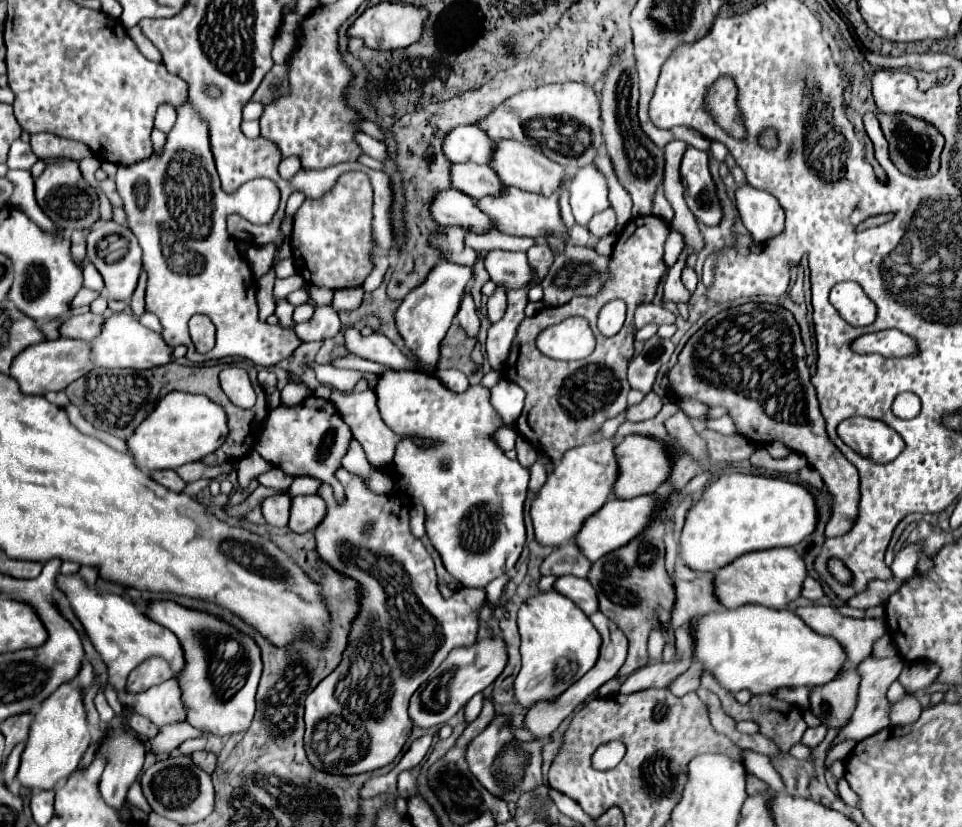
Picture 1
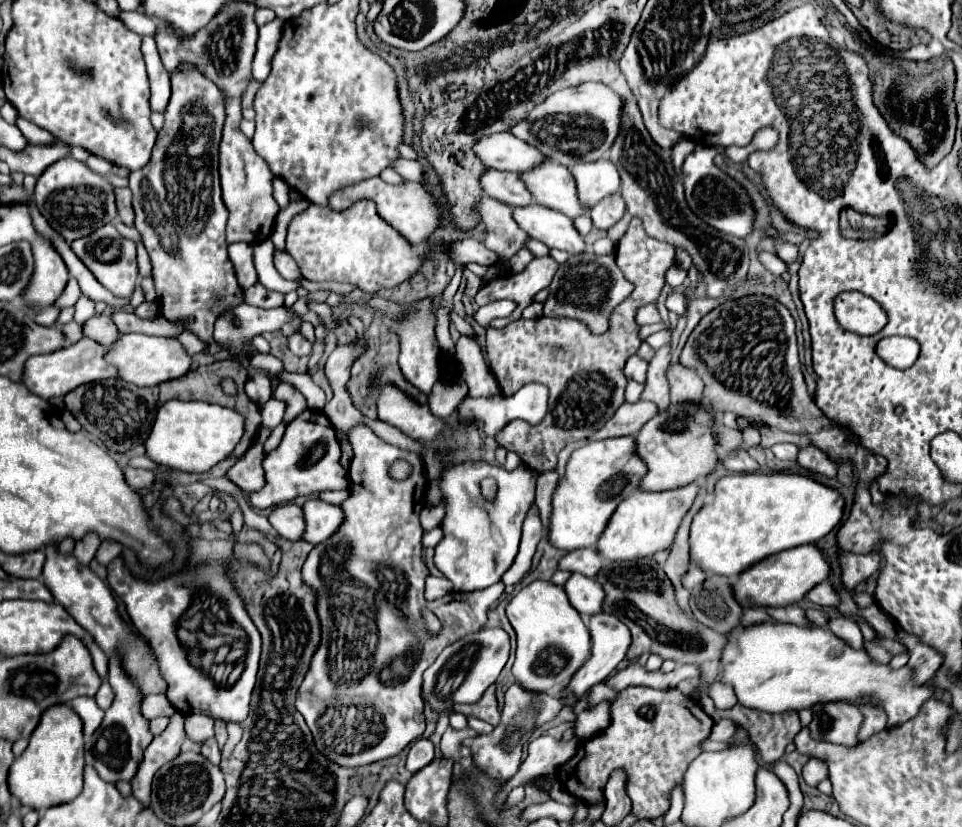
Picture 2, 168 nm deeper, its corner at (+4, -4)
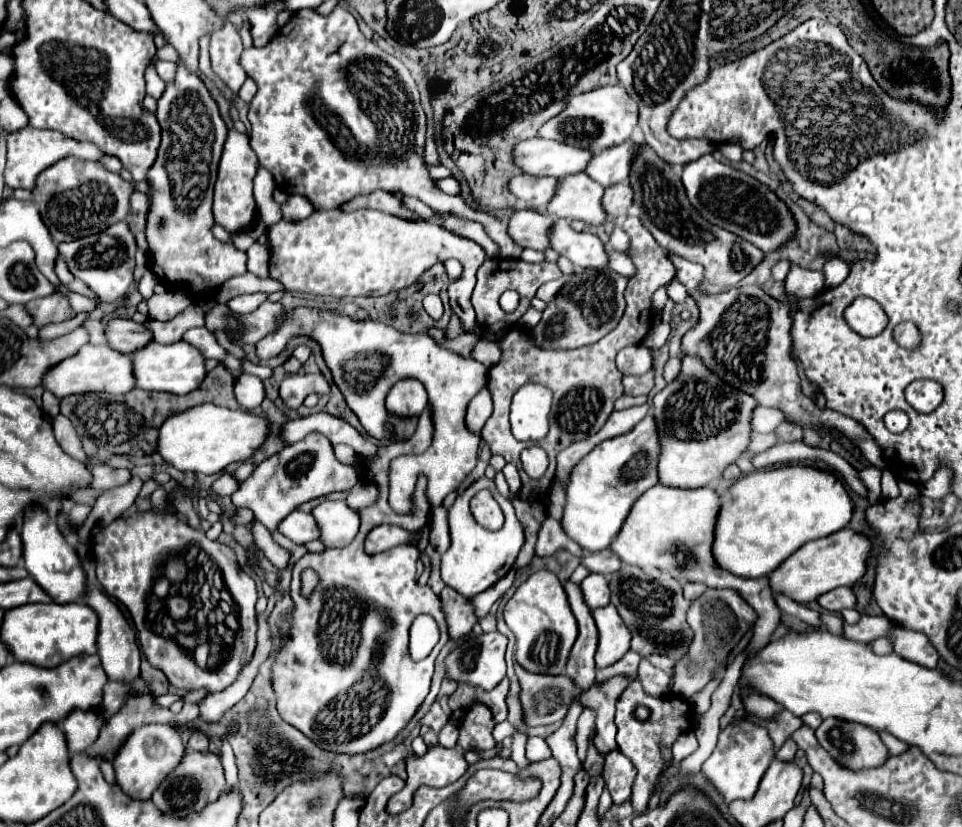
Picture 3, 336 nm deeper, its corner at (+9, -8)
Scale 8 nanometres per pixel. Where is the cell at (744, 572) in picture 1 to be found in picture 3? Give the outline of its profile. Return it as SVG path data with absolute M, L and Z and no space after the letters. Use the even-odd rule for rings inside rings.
M843 528L831 536L811 540L805 546L801 546L795 554L791 554L769 576L771 588L775 594L783 592L791 596L795 602L807 604L839 586L853 586L867 572L867 562L871 556L873 556L873 540L851 528Z

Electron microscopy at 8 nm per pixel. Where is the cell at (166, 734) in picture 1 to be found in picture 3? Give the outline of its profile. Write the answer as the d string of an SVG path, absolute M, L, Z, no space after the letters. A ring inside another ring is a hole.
M145 724L141 728L135 728L113 758L117 784L123 788L125 794L129 794L129 798L149 800L151 794L161 786L161 782L181 764L183 756L185 746L181 734L173 726Z

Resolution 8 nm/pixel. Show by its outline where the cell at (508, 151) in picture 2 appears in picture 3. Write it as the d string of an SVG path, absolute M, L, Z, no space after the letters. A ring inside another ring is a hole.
M533 138L527 142L521 142L515 146L515 162L525 170L525 174L531 176L569 176L583 172L589 164L589 160L595 156L593 150L581 148L581 146L571 146L567 142L555 142L555 140L545 140L545 138Z

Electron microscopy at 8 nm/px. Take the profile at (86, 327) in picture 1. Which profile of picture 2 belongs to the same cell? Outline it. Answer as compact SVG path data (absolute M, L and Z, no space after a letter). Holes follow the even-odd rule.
M102 314L102 316L94 316L90 320L86 320L82 324L82 334L102 346L108 346L108 342L116 340L118 328L114 326L114 322L110 320L110 316Z

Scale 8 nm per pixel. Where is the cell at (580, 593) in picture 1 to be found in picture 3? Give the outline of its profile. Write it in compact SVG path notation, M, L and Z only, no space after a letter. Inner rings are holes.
M589 574L581 582L581 590L583 590L583 596L587 598L587 604L591 606L591 610L609 604L611 592L609 592L607 578L603 574Z

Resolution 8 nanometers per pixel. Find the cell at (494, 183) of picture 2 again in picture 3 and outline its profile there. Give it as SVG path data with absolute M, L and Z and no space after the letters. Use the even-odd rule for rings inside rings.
M515 176L511 178L511 192L525 202L527 208L543 208L551 202L551 198L555 196L557 190L557 182L559 178L539 178L539 176Z

